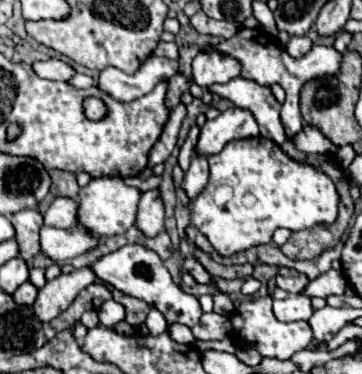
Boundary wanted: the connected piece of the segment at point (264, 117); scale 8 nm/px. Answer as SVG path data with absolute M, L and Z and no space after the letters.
M235 77L225 85L211 85L207 89L229 99L235 107L247 109L257 119L261 137L267 137L267 139L275 141L277 145L287 141L285 129L279 119L281 105L275 101L269 87L263 87L263 85L259 85L251 79L245 79L245 77Z

